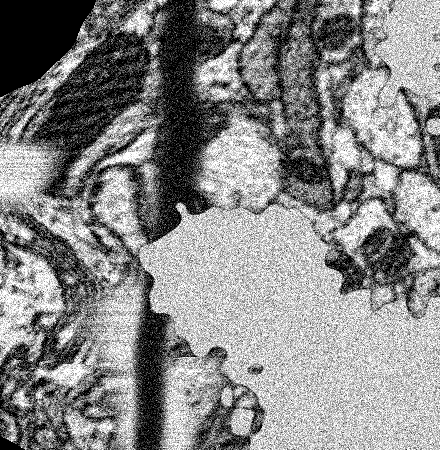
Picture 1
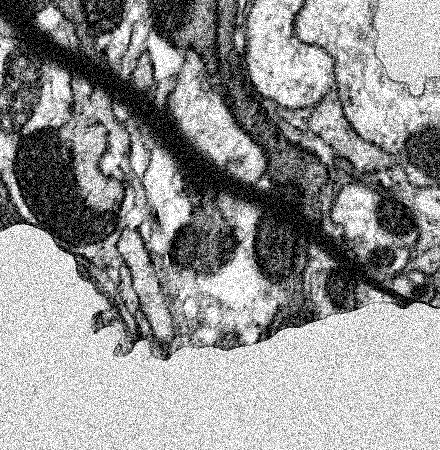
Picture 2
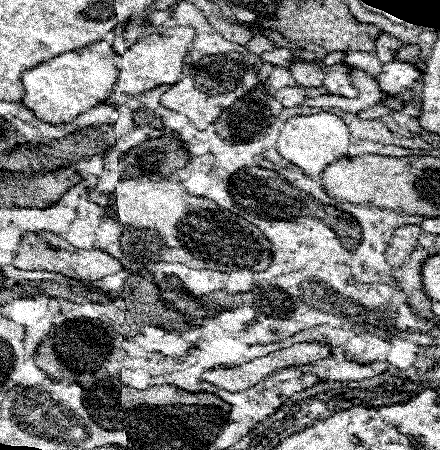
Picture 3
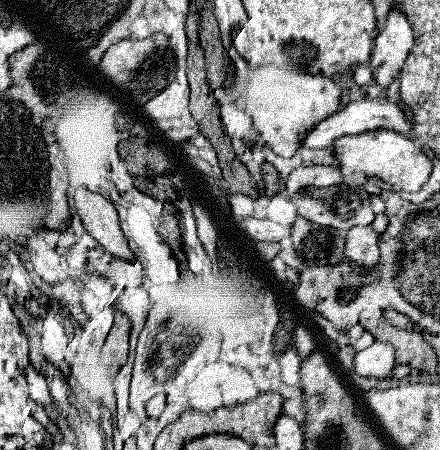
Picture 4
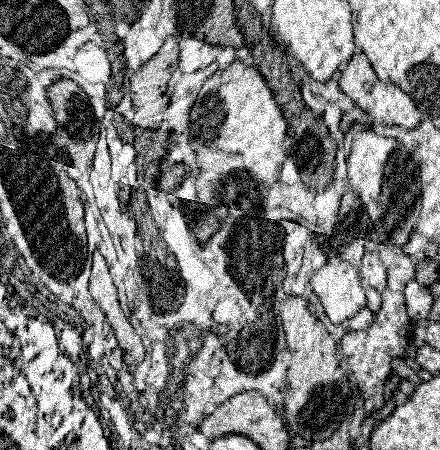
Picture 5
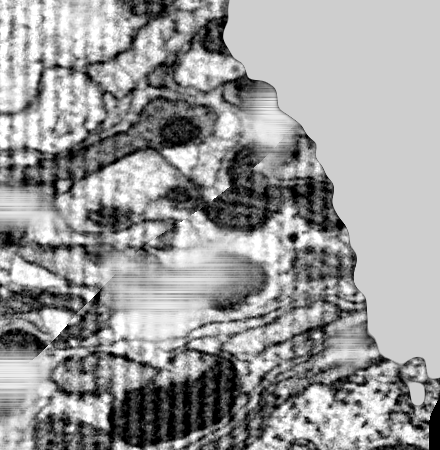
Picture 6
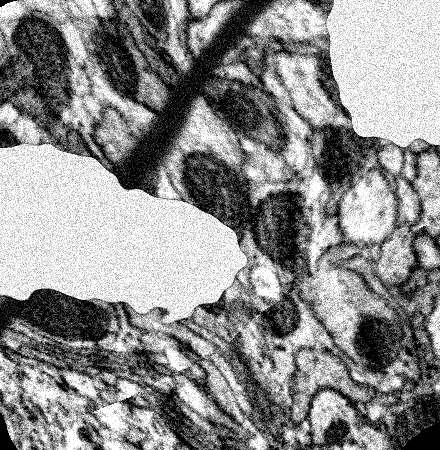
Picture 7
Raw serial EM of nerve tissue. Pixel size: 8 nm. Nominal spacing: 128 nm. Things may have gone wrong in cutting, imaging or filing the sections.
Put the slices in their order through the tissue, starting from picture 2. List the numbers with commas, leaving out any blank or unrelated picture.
2, 6, 5, 7, 3, 1, 4

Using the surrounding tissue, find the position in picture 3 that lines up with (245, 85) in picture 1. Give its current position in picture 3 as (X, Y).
(82, 195)

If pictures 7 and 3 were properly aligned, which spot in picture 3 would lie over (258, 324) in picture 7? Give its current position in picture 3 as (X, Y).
(338, 253)

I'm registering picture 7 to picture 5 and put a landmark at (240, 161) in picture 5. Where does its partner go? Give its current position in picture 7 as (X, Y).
(189, 137)

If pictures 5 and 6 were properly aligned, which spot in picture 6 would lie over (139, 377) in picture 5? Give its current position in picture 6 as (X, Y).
(346, 312)

